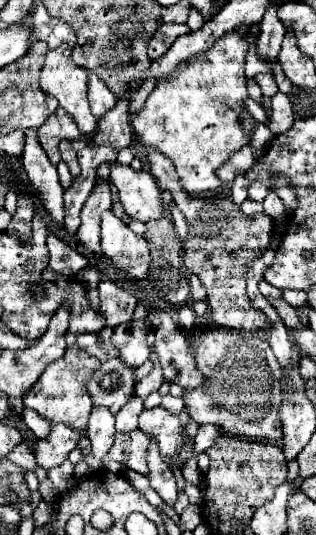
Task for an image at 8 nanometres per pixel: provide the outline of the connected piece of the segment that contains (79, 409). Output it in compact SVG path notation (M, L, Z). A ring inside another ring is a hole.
M77 347L66 351L64 359L54 361L52 365L46 367L46 371L40 375L36 385L28 391L24 397L24 407L34 409L38 415L52 423L64 423L76 431L88 431L88 417L92 411L92 399L88 395L88 381L92 373L100 367L101 362L93 356L89 356L85 351Z

